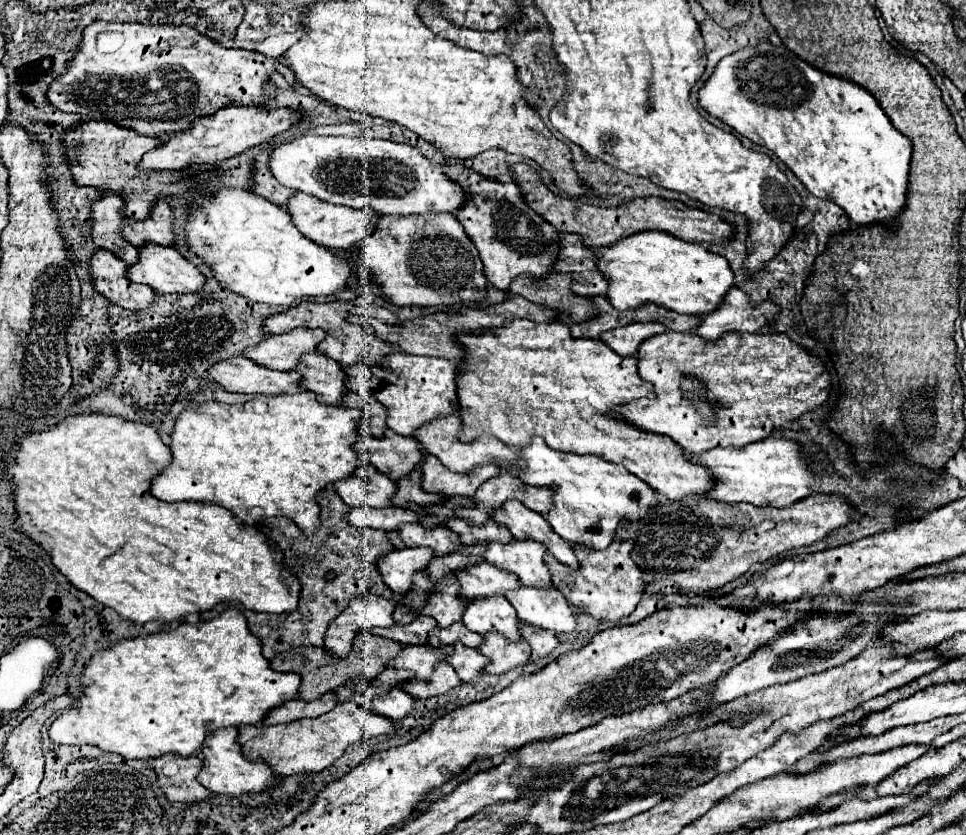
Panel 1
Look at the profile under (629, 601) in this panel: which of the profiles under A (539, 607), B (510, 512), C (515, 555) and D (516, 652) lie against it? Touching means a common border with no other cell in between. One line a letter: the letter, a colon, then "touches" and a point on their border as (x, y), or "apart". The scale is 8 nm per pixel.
A: touches (565, 598)
B: touches (564, 563)
C: touches (548, 569)
D: apart

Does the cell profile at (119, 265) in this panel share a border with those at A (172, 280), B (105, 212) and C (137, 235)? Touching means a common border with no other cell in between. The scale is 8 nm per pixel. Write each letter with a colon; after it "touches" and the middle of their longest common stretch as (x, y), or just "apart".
A: touches (137, 282)
B: touches (115, 255)
C: apart

